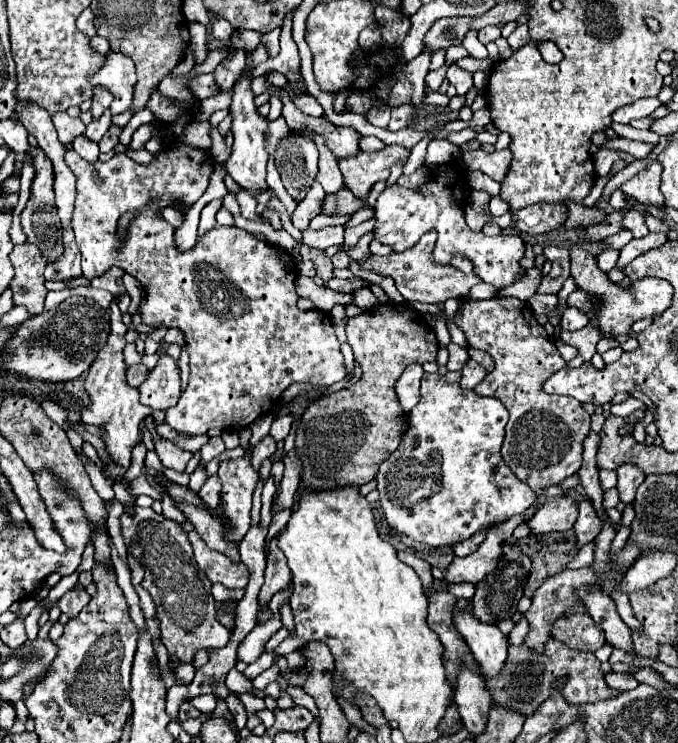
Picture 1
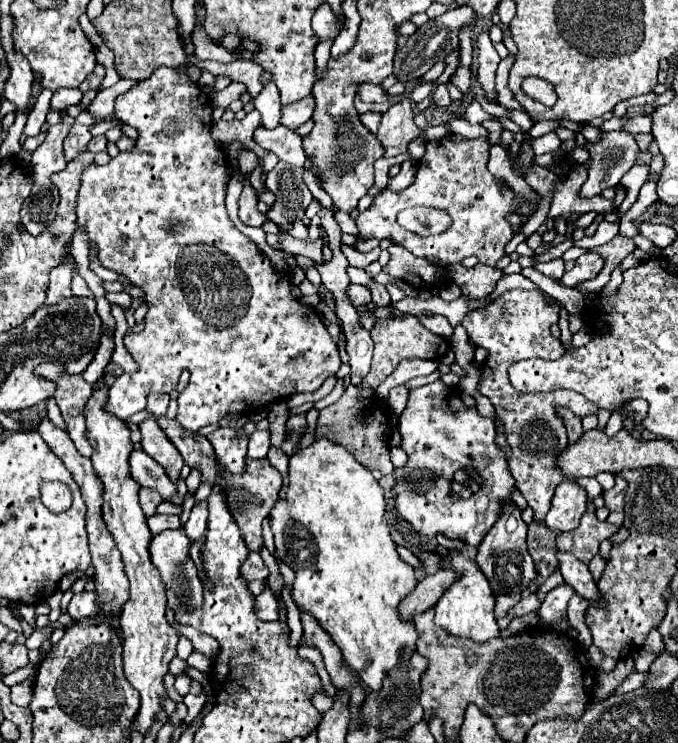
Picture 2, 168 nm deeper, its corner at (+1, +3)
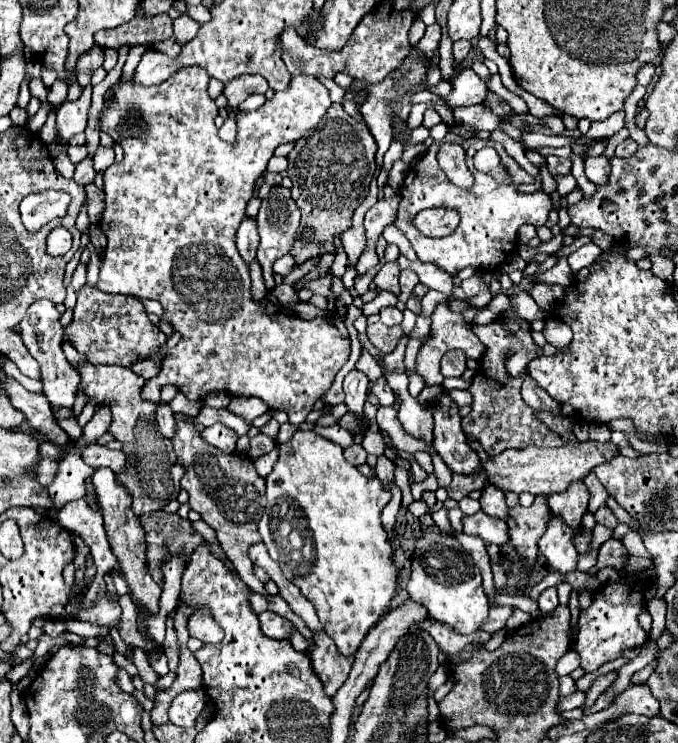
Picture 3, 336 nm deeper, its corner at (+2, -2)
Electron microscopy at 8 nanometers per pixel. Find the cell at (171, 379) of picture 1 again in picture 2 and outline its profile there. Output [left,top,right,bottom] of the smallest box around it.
[148,393,170,417]

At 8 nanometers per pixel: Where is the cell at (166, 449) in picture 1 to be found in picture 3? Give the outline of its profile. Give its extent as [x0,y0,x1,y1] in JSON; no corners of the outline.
[79,364,183,516]

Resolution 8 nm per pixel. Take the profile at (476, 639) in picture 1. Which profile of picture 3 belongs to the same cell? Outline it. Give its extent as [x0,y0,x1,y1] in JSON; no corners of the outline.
[407,528,491,634]

